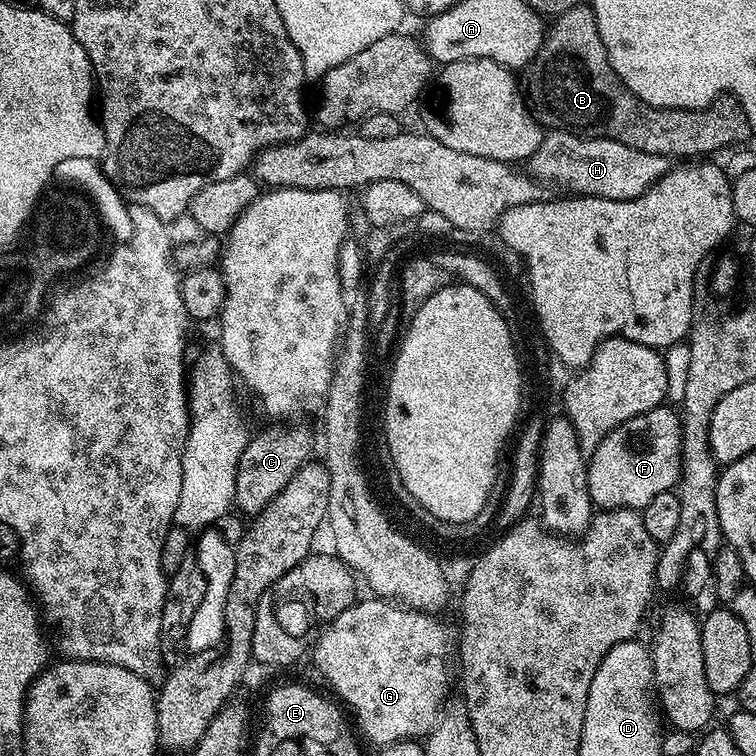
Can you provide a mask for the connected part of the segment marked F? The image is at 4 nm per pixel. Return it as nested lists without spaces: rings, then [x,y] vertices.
[[[661,406],[635,416],[628,430],[625,444],[623,431],[611,432],[587,461],[588,489],[597,509],[643,510],[650,502],[654,502],[654,498],[658,498],[658,494],[671,492],[679,485],[683,450],[681,413],[676,410],[671,412],[668,406]]]

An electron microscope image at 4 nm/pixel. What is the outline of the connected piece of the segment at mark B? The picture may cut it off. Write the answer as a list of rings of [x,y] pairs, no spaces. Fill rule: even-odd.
[[[581,2],[551,23],[535,61],[526,68],[526,100],[534,106],[541,125],[571,129],[585,137],[603,136],[669,158],[700,158],[703,152],[716,152],[723,144],[739,145],[753,135],[744,109],[736,102],[713,102],[706,108],[655,108],[639,100],[612,68],[591,3]]]

